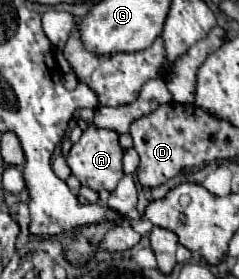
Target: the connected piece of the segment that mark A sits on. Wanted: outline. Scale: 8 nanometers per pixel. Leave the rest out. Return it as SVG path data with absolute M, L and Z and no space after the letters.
M90 126L86 132L82 132L80 140L72 144L72 150L68 154L68 166L72 168L72 174L88 188L100 192L108 190L112 192L118 184L118 180L124 176L122 172L122 154L124 150L118 144L118 134L114 130L96 130Z

